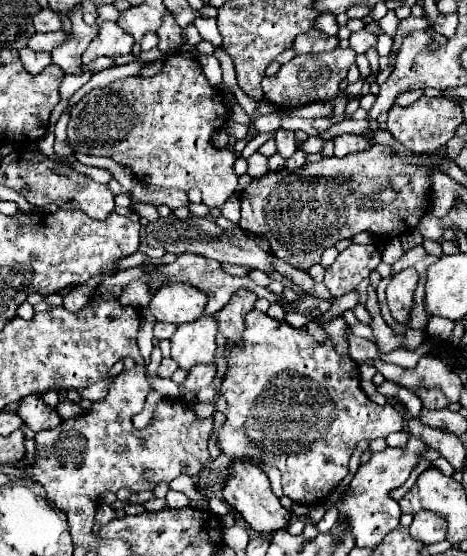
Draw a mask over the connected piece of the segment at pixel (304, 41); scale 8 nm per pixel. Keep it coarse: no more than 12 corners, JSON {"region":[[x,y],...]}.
{"region":[[309,30],[293,42],[295,54],[319,54],[337,48],[339,38]]}

